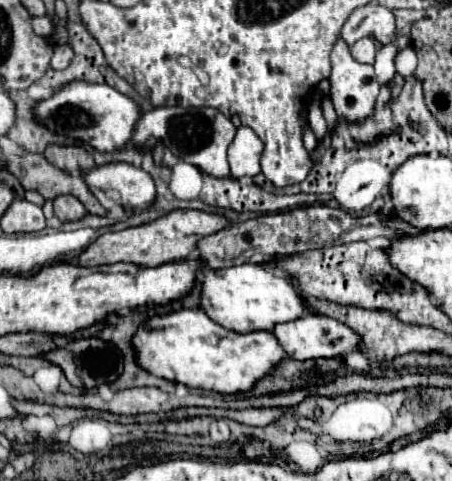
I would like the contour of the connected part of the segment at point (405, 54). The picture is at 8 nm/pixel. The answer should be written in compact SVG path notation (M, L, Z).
M406 47L398 53L396 57L396 67L398 67L398 73L404 75L404 77L410 77L416 69L416 53L412 47Z

